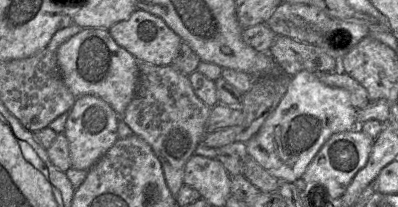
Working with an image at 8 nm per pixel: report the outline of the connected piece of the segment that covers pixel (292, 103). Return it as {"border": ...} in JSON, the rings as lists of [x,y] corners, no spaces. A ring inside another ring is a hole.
{"border":[[[300,71],[292,76],[288,88],[274,111],[266,118],[258,132],[245,144],[250,158],[258,162],[279,182],[295,182],[302,178],[307,167],[326,141],[335,133],[359,127],[357,109],[350,101],[350,94],[342,88],[324,84],[318,74]]]}

